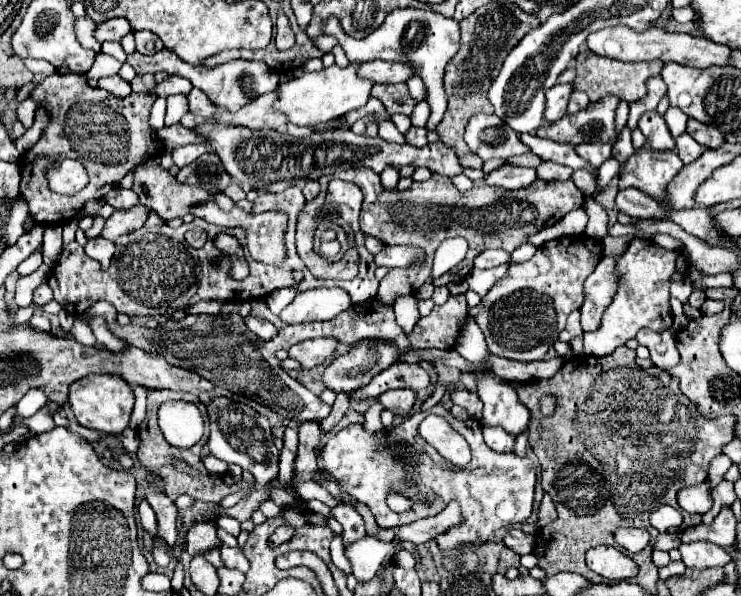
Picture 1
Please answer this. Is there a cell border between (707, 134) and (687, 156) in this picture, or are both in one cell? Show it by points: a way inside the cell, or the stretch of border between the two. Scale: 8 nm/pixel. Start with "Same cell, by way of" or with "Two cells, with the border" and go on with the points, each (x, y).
Two cells, with the border (687, 132), (698, 143), (700, 143), (700, 145), (705, 145), (707, 149)

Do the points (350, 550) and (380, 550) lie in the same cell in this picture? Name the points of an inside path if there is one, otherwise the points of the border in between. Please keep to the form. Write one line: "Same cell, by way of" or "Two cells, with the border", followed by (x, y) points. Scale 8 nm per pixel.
Same cell, by way of (365, 550)

